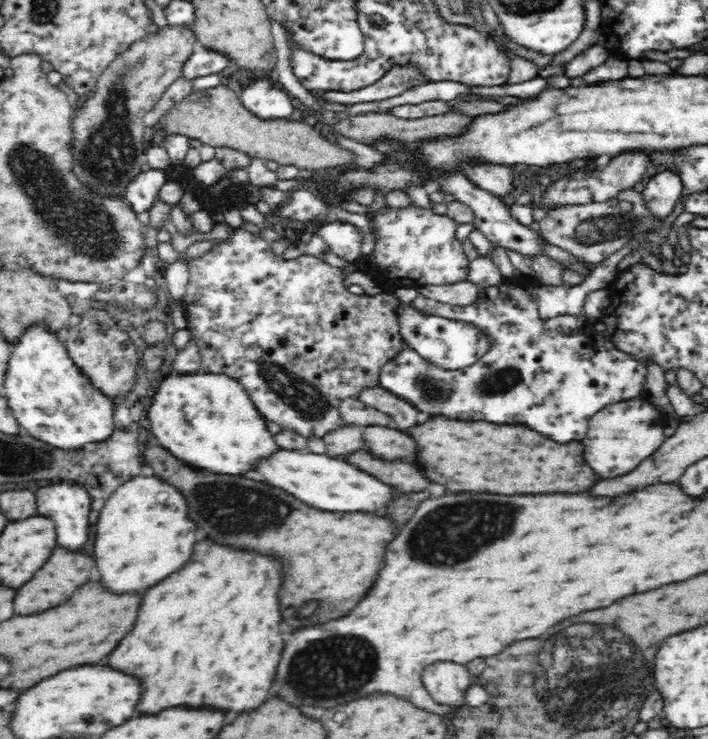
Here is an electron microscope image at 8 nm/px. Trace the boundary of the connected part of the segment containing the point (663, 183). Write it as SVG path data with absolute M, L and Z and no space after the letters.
M674 172L653 173L643 181L642 194L653 214L668 216L683 189L682 179Z

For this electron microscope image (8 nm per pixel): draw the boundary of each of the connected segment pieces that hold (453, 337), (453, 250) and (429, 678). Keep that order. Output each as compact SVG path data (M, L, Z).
M400 301L394 306L395 320L398 321L398 332L402 335L406 346L414 349L422 360L444 370L460 370L472 366L480 355L487 350L486 337L478 332L478 328L467 322L444 318L437 314L418 310L413 302L404 306Z
M416 205L398 207L398 210L386 206L384 214L366 215L374 218L375 224L374 260L370 264L377 270L372 276L375 280L386 276L394 286L408 284L418 288L422 284L454 284L466 278L469 261L455 235L459 224L453 218Z
M436 662L426 670L426 690L436 698L436 702L444 702L446 706L458 708L464 705L471 686L472 674L464 666Z

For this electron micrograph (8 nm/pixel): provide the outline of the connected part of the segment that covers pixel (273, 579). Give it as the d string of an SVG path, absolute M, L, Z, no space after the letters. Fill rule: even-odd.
M198 542L194 546L194 554L192 560L188 562L188 566L184 566L182 570L178 570L178 574L174 572L170 578L162 580L158 586L152 586L140 604L138 610L138 618L134 628L124 636L124 640L112 650L112 654L108 656L108 664L114 670L120 670L128 676L134 676L142 682L142 698L136 706L136 710L146 712L146 714L156 714L162 708L170 708L170 706L188 706L188 708L218 708L218 710L226 710L226 712L246 712L252 708L258 708L266 698L268 698L268 690L272 686L274 680L274 670L278 666L278 658L282 652L282 632L278 628L282 616L278 614L278 574L282 572L282 566L278 566L278 562L270 562L270 558L262 556L262 554L250 554L250 552L240 552L228 546L220 546L214 542Z

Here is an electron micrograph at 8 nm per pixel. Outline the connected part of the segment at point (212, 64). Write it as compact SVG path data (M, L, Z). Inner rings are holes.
M208 49L202 50L202 52L194 52L180 66L182 70L180 70L178 78L192 81L195 78L200 78L200 76L225 72L230 68L228 63L229 60L226 56L222 56L222 53Z

